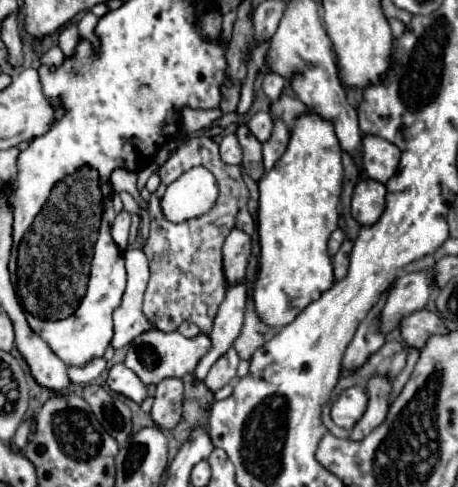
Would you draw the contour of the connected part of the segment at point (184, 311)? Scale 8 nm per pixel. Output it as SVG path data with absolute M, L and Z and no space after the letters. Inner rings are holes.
M206 135L192 137L188 145L180 147L172 155L172 159L164 167L160 167L158 175L162 183L151 194L148 201L150 235L142 247L142 251L150 261L150 281L144 293L144 315L152 323L152 329L174 331L182 321L192 321L200 327L202 333L210 333L210 327L214 323L220 303L224 301L226 285L228 285L224 275L224 265L222 265L222 245L230 229L234 229L236 225L236 215L240 211L240 205L248 203L248 187L242 179L240 167L222 163L218 155L218 143L214 143ZM196 165L206 167L216 177L220 187L220 197L216 205L210 209L210 213L178 225L168 223L160 209L160 197L164 195L164 189L172 181L176 181L184 171Z

